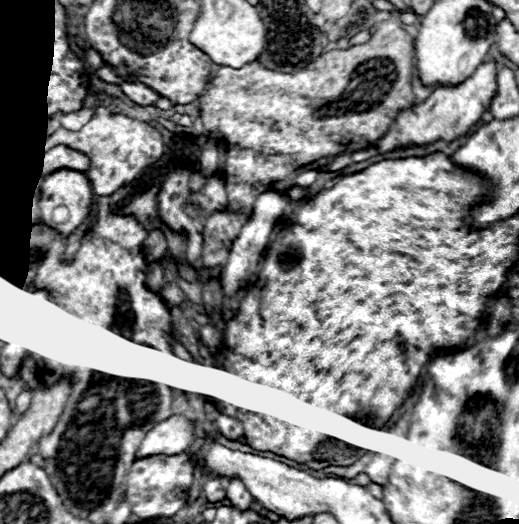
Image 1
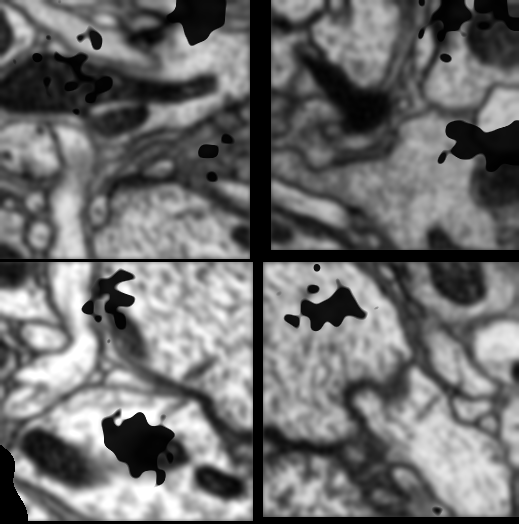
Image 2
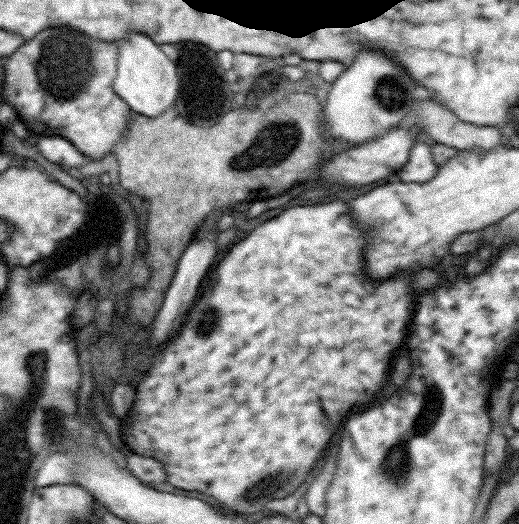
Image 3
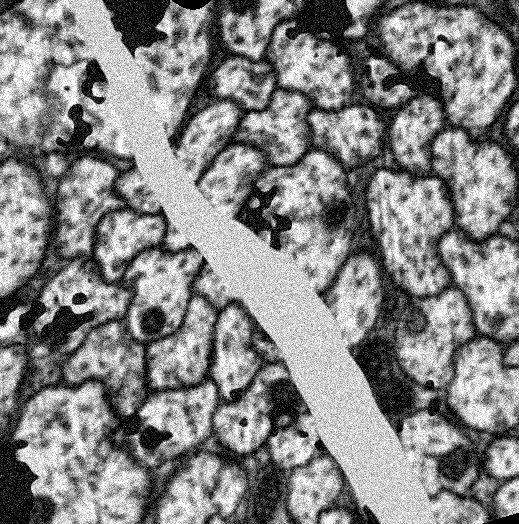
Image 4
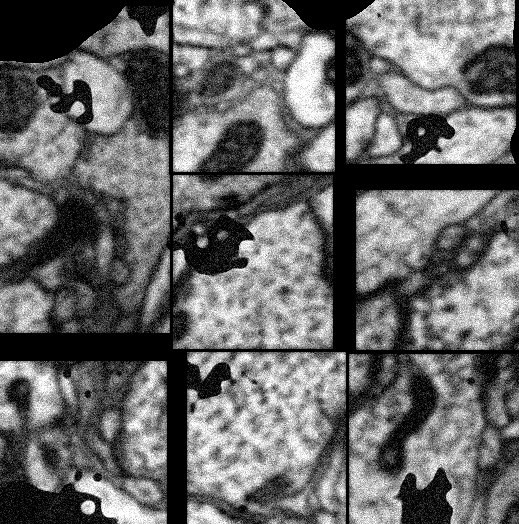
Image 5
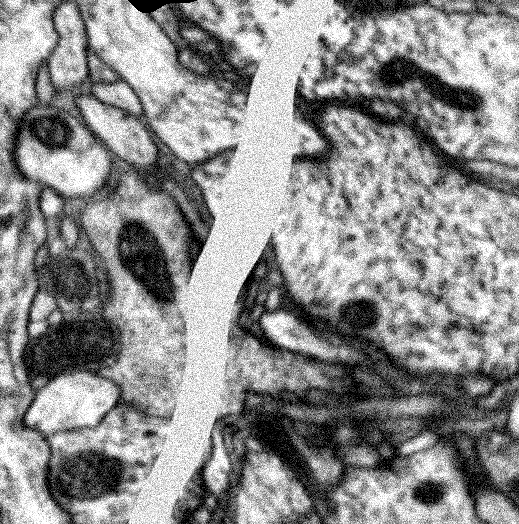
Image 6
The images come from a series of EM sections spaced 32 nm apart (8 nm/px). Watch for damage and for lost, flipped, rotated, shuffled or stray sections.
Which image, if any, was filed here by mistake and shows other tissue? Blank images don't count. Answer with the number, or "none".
4

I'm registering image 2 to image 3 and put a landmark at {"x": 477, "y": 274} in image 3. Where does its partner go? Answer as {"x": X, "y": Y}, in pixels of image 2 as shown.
{"x": 373, "y": 502}

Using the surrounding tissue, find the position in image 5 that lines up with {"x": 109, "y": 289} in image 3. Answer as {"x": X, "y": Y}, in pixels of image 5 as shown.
{"x": 86, "y": 286}

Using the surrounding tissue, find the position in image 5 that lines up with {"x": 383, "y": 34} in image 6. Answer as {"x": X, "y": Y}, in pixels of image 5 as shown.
{"x": 460, "y": 383}

